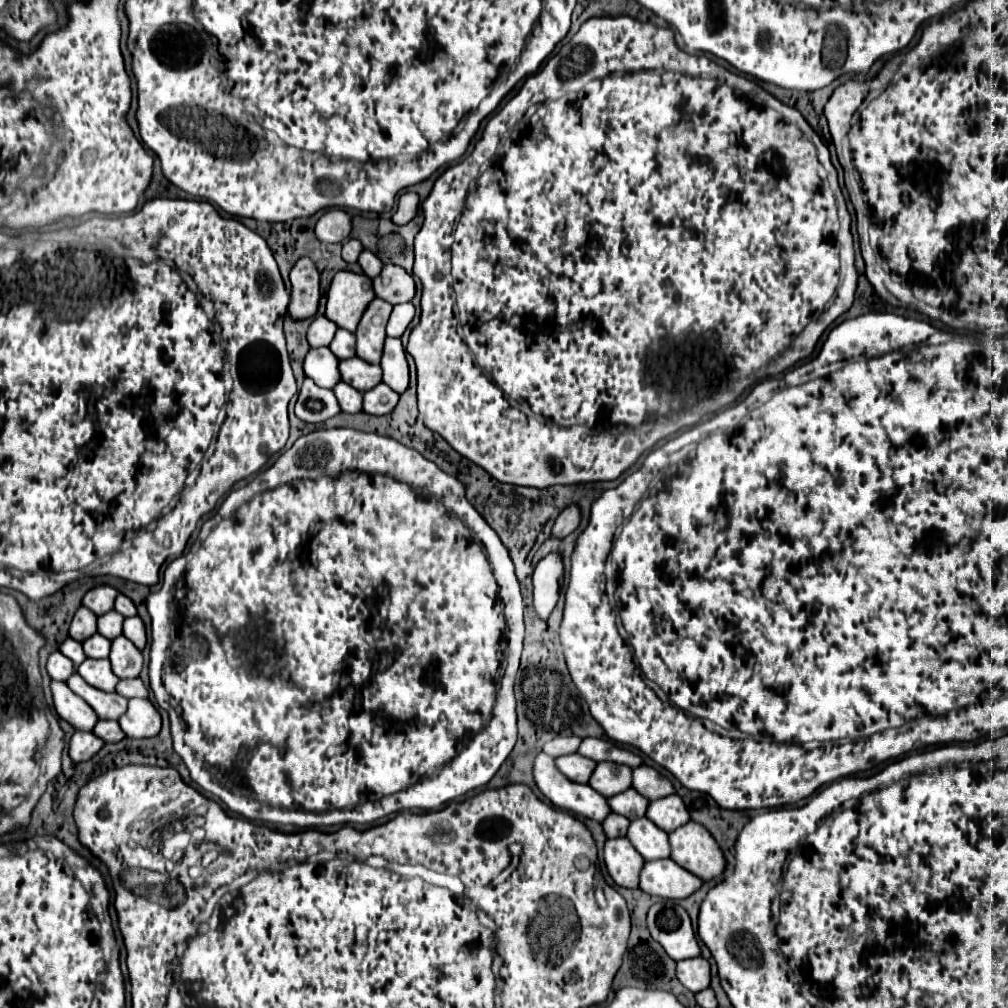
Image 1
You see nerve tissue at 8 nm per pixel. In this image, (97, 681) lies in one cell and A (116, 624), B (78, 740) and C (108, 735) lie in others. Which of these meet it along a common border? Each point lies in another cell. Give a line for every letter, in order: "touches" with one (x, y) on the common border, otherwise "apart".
A: apart
B: apart
C: apart

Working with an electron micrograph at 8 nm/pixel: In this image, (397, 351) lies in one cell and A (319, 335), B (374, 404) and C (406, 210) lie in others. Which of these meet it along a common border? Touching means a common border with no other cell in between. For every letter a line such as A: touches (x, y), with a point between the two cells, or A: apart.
A: apart
B: touches (390, 388)
C: apart

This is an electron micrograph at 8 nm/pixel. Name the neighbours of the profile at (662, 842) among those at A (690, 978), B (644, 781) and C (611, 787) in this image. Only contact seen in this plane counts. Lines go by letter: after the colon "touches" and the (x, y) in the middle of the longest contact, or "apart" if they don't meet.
A: apart
B: apart
C: apart

